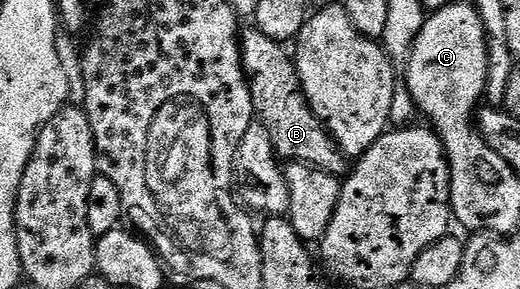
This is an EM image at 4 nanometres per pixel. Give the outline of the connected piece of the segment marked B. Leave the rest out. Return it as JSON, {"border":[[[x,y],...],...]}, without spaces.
{"border":[[[258,29],[244,30],[241,35],[243,72],[251,84],[251,100],[258,122],[269,133],[276,156],[283,161],[308,163],[330,175],[342,176],[345,156],[327,132],[323,122],[315,116],[303,92],[295,60],[282,43],[265,37]]]}

